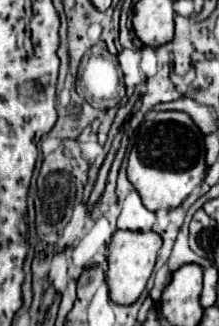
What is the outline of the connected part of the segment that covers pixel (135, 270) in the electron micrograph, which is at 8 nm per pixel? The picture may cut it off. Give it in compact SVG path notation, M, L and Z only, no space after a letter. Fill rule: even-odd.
M117 229L109 243L109 271L107 271L107 285L109 297L119 305L131 305L143 293L147 279L153 273L157 253L161 249L161 235L155 231L123 231Z

